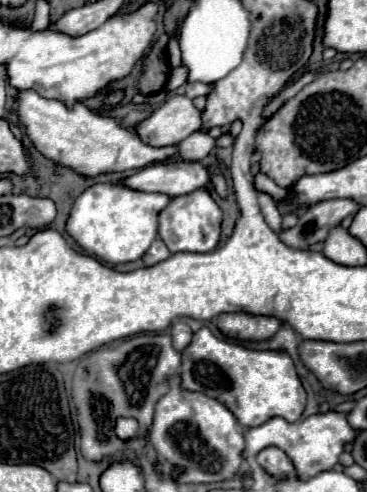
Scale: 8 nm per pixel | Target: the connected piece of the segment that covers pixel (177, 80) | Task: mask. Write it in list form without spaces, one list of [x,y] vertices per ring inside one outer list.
[[[181,65],[181,67],[177,67],[177,69],[171,71],[171,77],[168,79],[165,90],[167,92],[174,91],[183,85],[185,81],[187,81],[187,69]]]

